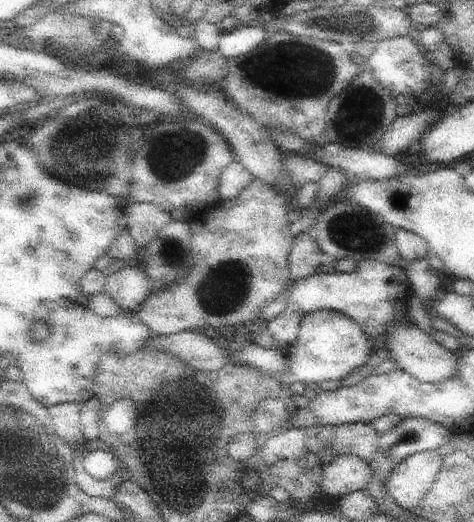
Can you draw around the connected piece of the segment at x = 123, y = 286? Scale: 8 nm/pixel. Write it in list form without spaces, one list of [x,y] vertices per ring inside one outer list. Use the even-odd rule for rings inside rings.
[[[136,267],[120,268],[108,276],[105,291],[127,313],[138,311],[152,293],[148,276]]]

